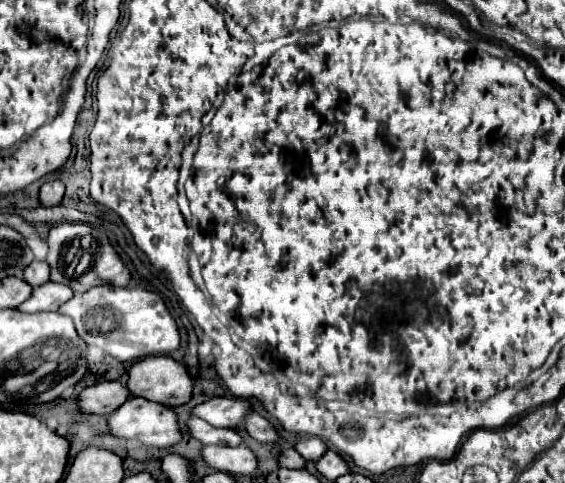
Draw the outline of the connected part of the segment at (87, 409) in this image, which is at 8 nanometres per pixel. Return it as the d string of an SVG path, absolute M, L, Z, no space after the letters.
M102 382L84 388L78 394L76 406L82 414L108 416L128 398L128 388L122 382Z

